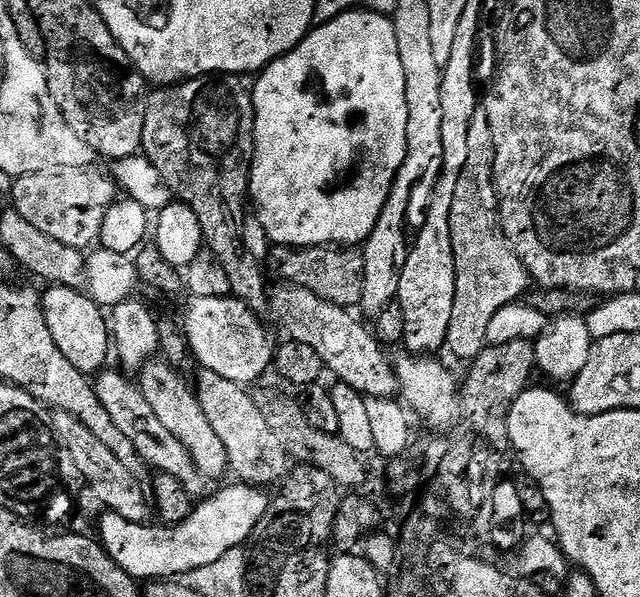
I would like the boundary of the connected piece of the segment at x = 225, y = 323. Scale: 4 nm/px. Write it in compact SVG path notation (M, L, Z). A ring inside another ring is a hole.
M234 297L192 298L181 318L181 328L193 359L204 371L217 373L234 383L252 385L268 370L272 370L277 350L260 316Z

